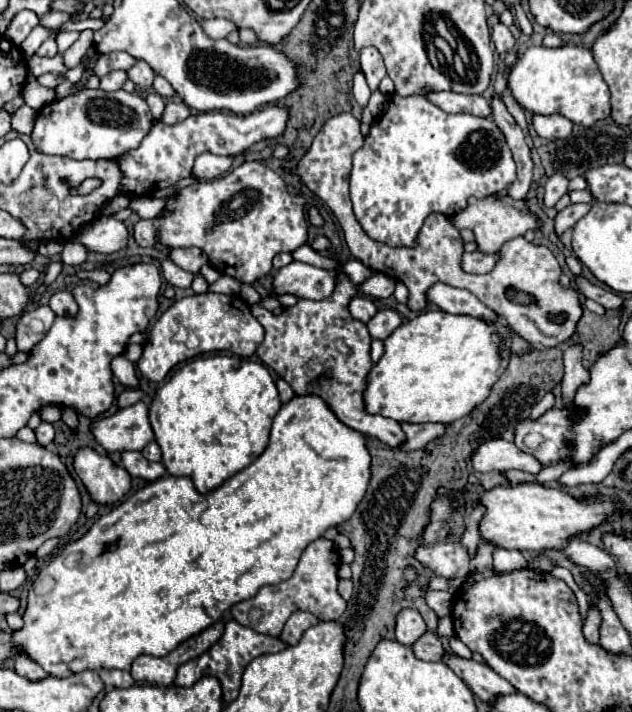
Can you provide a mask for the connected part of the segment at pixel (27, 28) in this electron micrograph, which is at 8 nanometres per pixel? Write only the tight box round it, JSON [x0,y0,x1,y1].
[6,9,38,45]

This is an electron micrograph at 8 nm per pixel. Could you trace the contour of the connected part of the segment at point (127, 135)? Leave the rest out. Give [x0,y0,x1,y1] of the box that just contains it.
[32,89,154,159]

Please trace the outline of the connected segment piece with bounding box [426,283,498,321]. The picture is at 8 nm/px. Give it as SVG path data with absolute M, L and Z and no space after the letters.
M434 283L426 291L426 297L430 303L434 303L436 307L440 307L446 313L472 315L472 317L480 317L480 319L488 319L488 321L498 319L492 309L488 309L484 303L480 303L480 299L466 289L450 287L446 283Z

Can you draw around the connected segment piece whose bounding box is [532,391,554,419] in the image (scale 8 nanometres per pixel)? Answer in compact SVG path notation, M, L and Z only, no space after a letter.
M550 391L550 393L546 393L538 403L536 403L536 407L532 409L532 419L538 419L544 411L548 411L550 407L554 405L554 393Z

